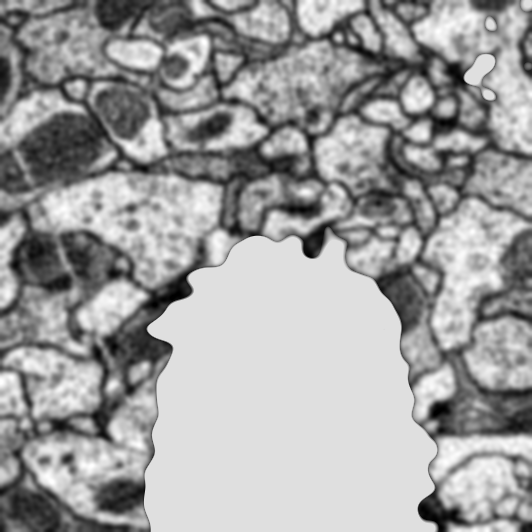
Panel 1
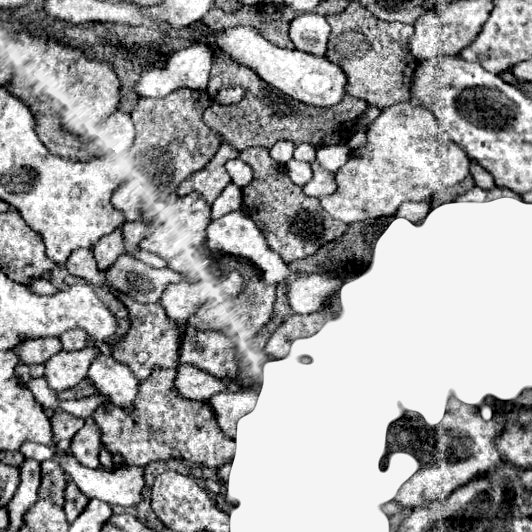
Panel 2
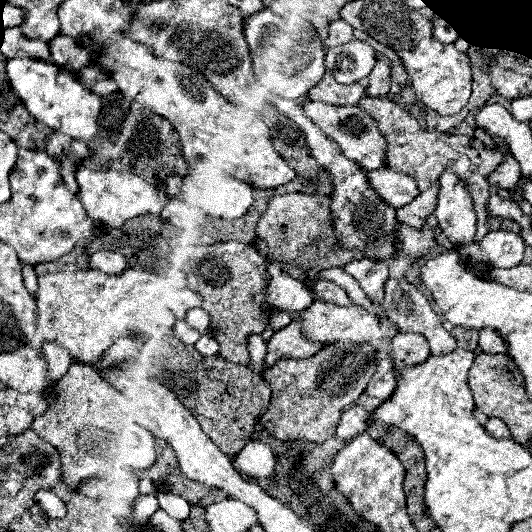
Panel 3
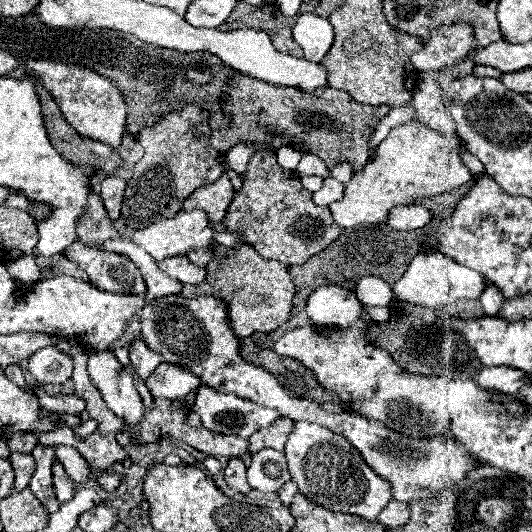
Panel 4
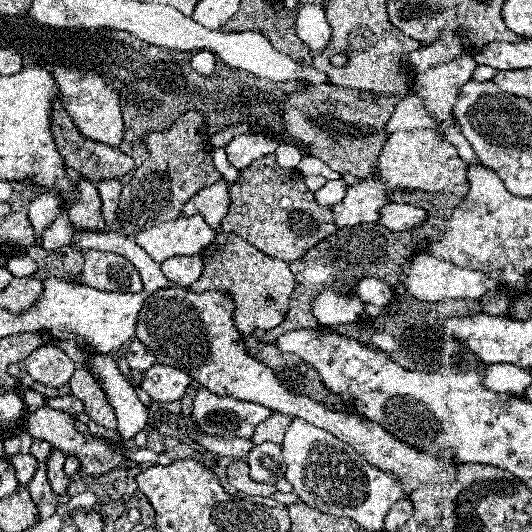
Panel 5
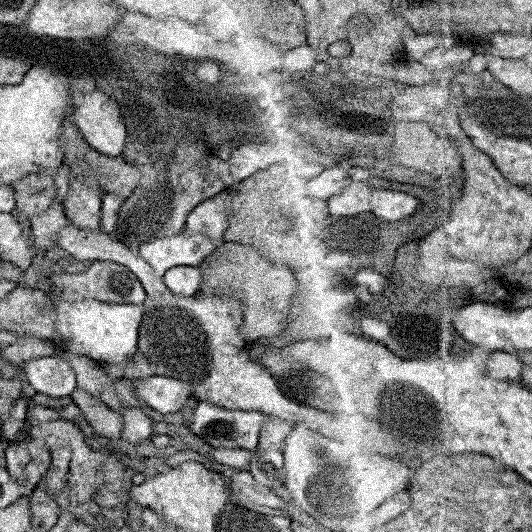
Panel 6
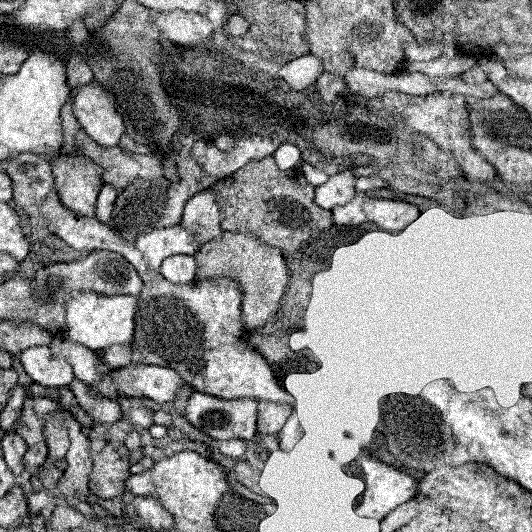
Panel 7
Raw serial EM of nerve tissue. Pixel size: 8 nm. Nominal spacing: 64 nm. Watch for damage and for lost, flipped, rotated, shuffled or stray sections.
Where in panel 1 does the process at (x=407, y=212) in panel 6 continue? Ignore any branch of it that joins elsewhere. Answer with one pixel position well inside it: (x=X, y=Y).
(x=140, y=369)

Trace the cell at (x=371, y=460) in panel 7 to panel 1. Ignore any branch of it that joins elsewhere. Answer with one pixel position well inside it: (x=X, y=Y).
(x=130, y=116)

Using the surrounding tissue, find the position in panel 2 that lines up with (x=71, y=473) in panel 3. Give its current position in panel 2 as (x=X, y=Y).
(x=360, y=2)

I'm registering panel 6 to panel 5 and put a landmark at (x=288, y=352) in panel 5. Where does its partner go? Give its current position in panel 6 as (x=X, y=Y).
(x=292, y=362)

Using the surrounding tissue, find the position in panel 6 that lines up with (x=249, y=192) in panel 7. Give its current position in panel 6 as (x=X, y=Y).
(x=253, y=202)

